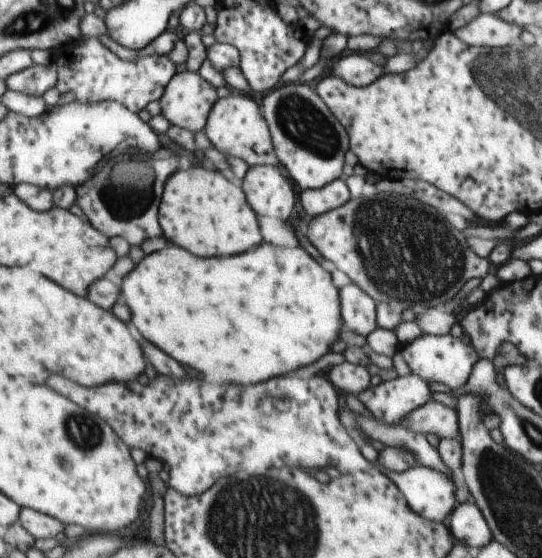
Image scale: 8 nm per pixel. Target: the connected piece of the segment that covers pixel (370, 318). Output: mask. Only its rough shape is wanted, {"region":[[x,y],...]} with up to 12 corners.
{"region":[[355,284],[340,288],[344,327],[366,337],[375,301]]}

